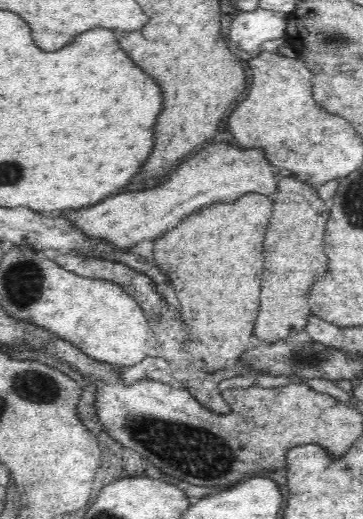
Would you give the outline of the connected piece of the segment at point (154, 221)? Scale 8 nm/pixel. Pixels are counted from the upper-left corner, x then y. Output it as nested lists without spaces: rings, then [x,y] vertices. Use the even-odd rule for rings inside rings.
[[[234,142],[230,145],[226,143],[218,143],[218,145],[210,145],[206,149],[202,149],[196,157],[188,159],[186,163],[182,163],[170,177],[166,183],[157,185],[151,189],[144,191],[134,191],[134,193],[124,193],[109,196],[108,199],[103,199],[97,204],[88,206],[87,208],[77,210],[64,210],[64,216],[80,228],[82,233],[86,234],[88,238],[96,238],[104,240],[120,248],[126,250],[134,245],[138,245],[143,240],[155,240],[163,233],[178,227],[190,213],[206,207],[213,203],[230,203],[236,201],[239,197],[246,195],[246,193],[261,193],[268,196],[270,193],[277,191],[278,179],[276,179],[276,167],[272,169],[272,165],[266,154],[260,148],[242,148]]]

